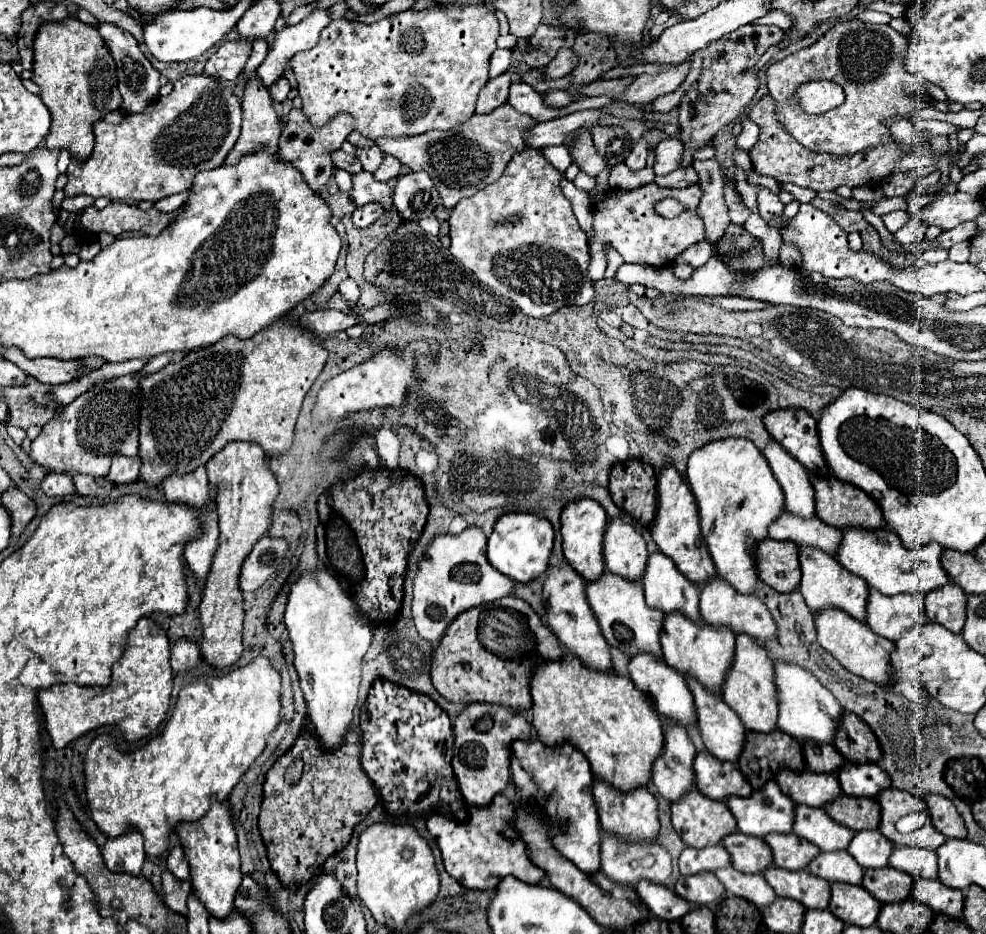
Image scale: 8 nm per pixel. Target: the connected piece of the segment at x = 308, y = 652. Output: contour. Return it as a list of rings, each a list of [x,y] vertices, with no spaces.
[[[319,563],[315,573],[303,575],[289,593],[285,625],[295,651],[295,669],[307,703],[309,721],[323,751],[337,751],[345,743],[357,691],[361,683],[361,659],[371,643],[371,623],[357,611],[339,581]]]

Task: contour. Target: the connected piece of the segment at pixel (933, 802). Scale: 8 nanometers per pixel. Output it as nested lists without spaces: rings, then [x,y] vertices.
[[[927,795],[925,803],[927,803],[931,823],[939,833],[943,833],[945,837],[951,837],[951,839],[965,839],[967,837],[965,823],[963,823],[961,815],[957,813],[957,809],[953,807],[953,803],[949,803],[947,797]]]

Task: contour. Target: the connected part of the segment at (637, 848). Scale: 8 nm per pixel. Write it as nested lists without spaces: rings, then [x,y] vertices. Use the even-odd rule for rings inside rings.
[[[601,831],[601,871],[609,877],[609,881],[617,885],[635,887],[643,879],[657,885],[667,885],[671,877],[671,855],[659,843],[653,845],[621,843],[621,839],[615,839],[605,831]]]

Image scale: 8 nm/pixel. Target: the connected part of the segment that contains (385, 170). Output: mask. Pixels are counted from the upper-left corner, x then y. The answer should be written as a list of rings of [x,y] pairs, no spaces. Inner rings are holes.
[[[385,157],[381,167],[373,173],[373,177],[377,181],[389,181],[389,179],[393,179],[399,173],[399,169],[401,169],[401,163],[395,157]]]

